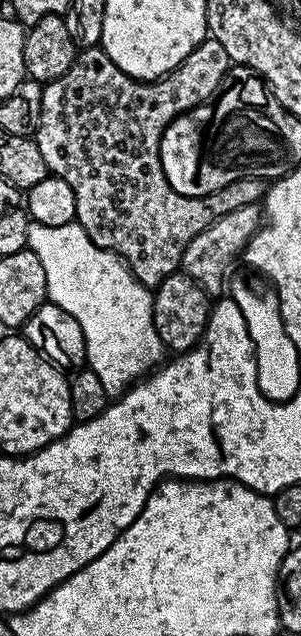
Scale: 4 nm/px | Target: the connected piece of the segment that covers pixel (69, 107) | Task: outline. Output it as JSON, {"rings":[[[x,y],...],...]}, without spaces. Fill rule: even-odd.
{"rings":[[[207,36],[206,40],[199,43],[172,72],[165,73],[157,81],[138,81],[135,77],[129,77],[127,73],[120,71],[120,67],[116,67],[116,63],[112,63],[112,59],[108,59],[108,55],[103,49],[95,47],[93,49],[81,50],[75,56],[72,67],[68,67],[68,71],[64,71],[64,75],[60,75],[60,79],[52,79],[45,82],[42,86],[40,123],[32,139],[40,147],[40,155],[44,155],[46,168],[53,176],[64,179],[64,183],[68,183],[68,187],[72,187],[72,191],[76,195],[76,220],[80,227],[84,227],[88,239],[92,239],[92,243],[96,243],[96,247],[106,249],[108,252],[116,254],[117,257],[121,257],[125,261],[126,266],[132,271],[132,275],[141,285],[156,287],[168,275],[179,272],[182,264],[182,256],[188,247],[188,243],[192,243],[192,239],[196,239],[196,235],[200,235],[200,231],[207,229],[216,219],[228,215],[228,211],[236,211],[236,207],[248,207],[249,205],[259,204],[265,198],[268,185],[260,177],[236,179],[232,183],[220,187],[220,191],[212,191],[203,197],[180,195],[176,191],[172,191],[172,187],[164,175],[164,167],[160,163],[160,139],[162,138],[162,132],[181,113],[187,113],[192,107],[196,107],[200,103],[207,101],[212,95],[212,91],[216,91],[216,87],[220,87],[220,79],[224,79],[224,75],[230,70],[231,64],[228,51],[224,51],[224,47],[215,37]]]}

